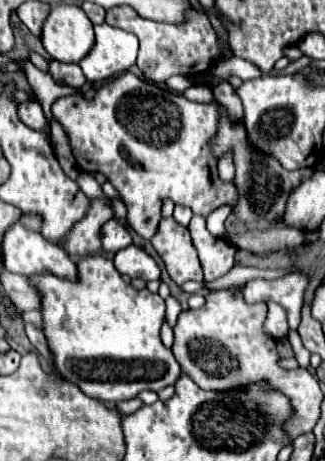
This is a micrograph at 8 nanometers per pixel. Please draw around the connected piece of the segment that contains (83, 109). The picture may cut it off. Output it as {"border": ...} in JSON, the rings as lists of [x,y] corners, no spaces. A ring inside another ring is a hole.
{"border":[[[127,71],[127,73],[121,73],[119,77],[107,81],[105,85],[101,85],[93,99],[85,99],[83,95],[69,95],[69,97],[57,99],[53,103],[53,107],[51,107],[51,113],[53,113],[53,119],[63,127],[63,131],[65,131],[65,135],[69,139],[69,145],[71,145],[77,169],[79,171],[99,171],[99,173],[103,173],[109,179],[109,183],[113,183],[113,187],[121,193],[121,197],[125,201],[127,223],[143,239],[151,239],[157,233],[157,227],[159,227],[159,221],[161,221],[161,205],[163,205],[165,199],[171,199],[175,205],[185,205],[185,207],[189,207],[193,211],[193,215],[201,215],[201,217],[207,217],[211,211],[215,211],[215,209],[219,209],[223,205],[233,207],[237,203],[237,199],[239,199],[235,181],[223,181],[219,177],[219,173],[217,173],[217,157],[211,151],[211,139],[217,133],[217,121],[219,121],[219,107],[217,107],[217,103],[193,103],[193,101],[189,101],[187,97],[183,97],[177,91],[171,91],[171,89],[161,87],[161,85],[155,85],[151,81],[143,81],[143,79],[135,77],[131,71]]]}

